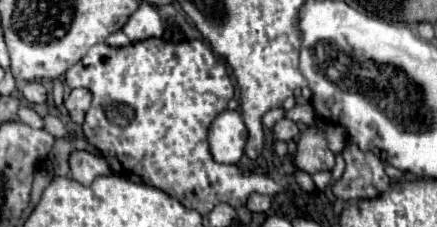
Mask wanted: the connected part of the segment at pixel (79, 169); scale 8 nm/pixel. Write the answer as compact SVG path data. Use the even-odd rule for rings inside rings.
M76 151L74 155L70 155L70 171L74 181L82 185L90 185L96 177L108 175L110 167L104 157L96 157L88 151Z

